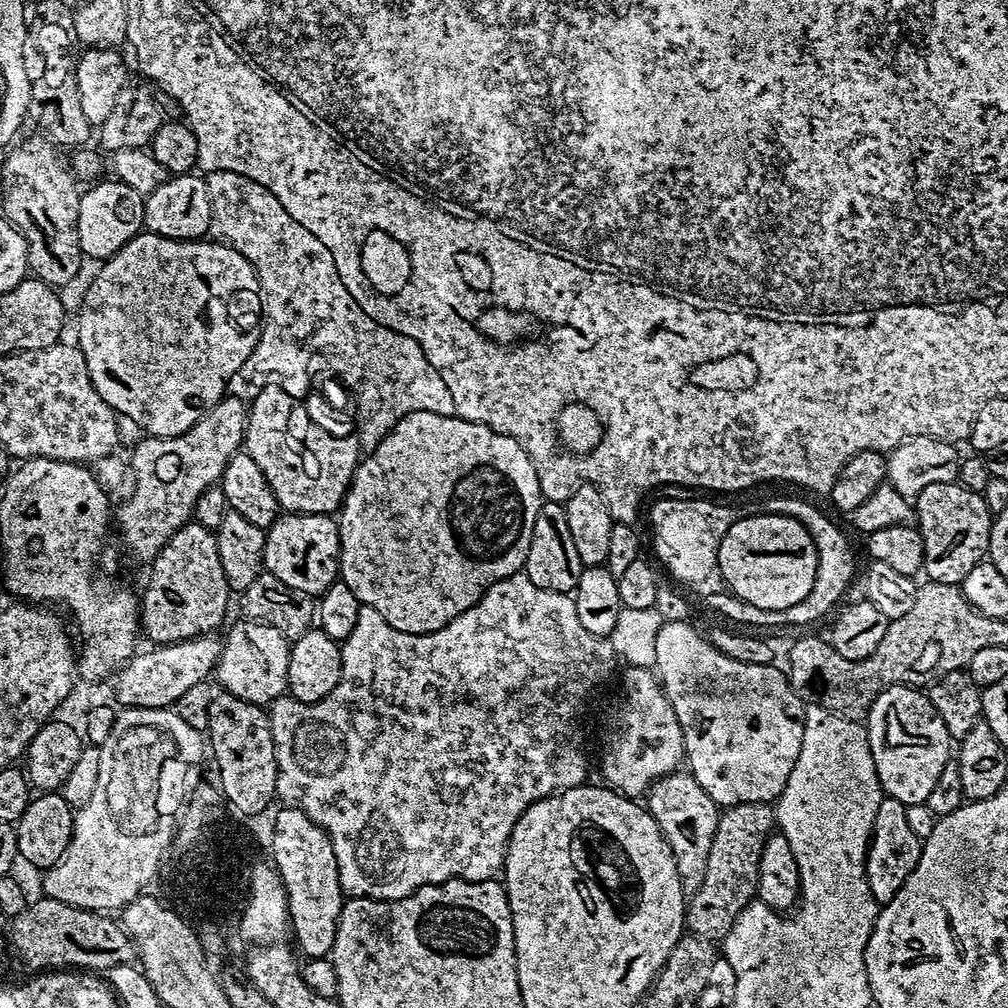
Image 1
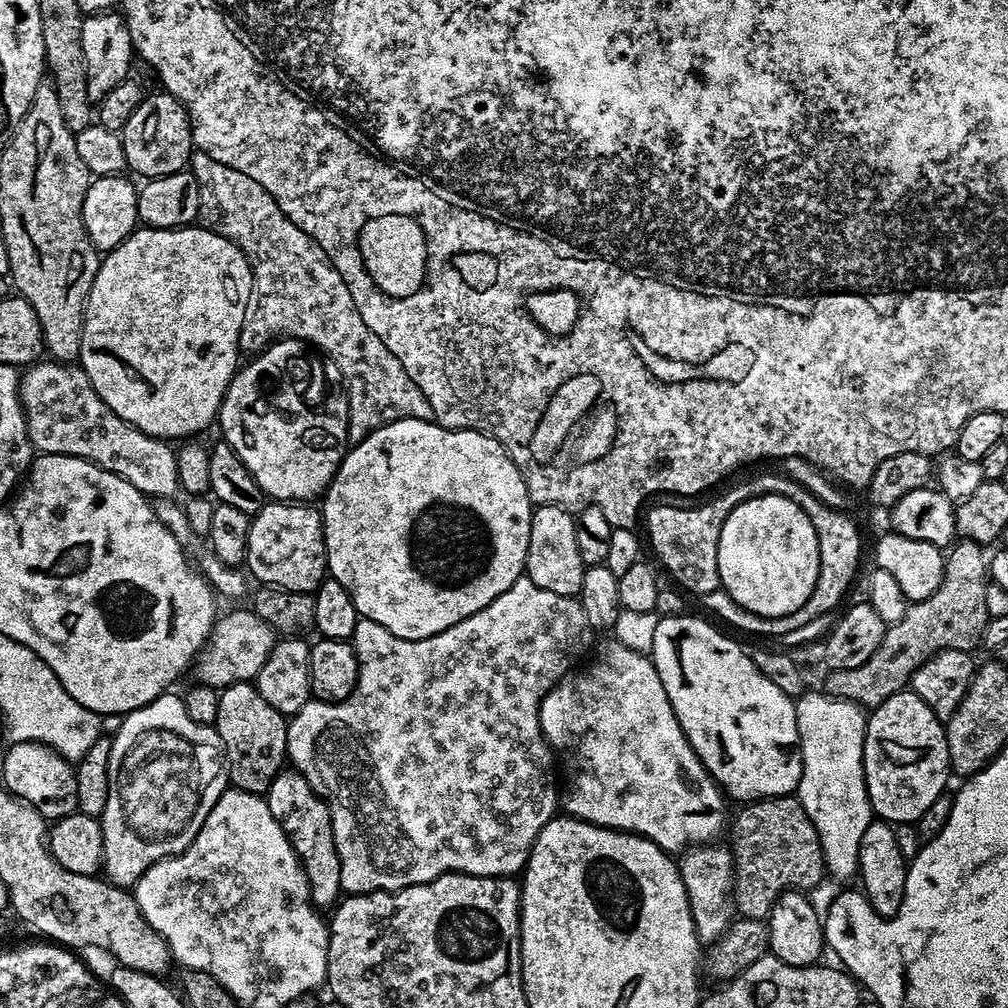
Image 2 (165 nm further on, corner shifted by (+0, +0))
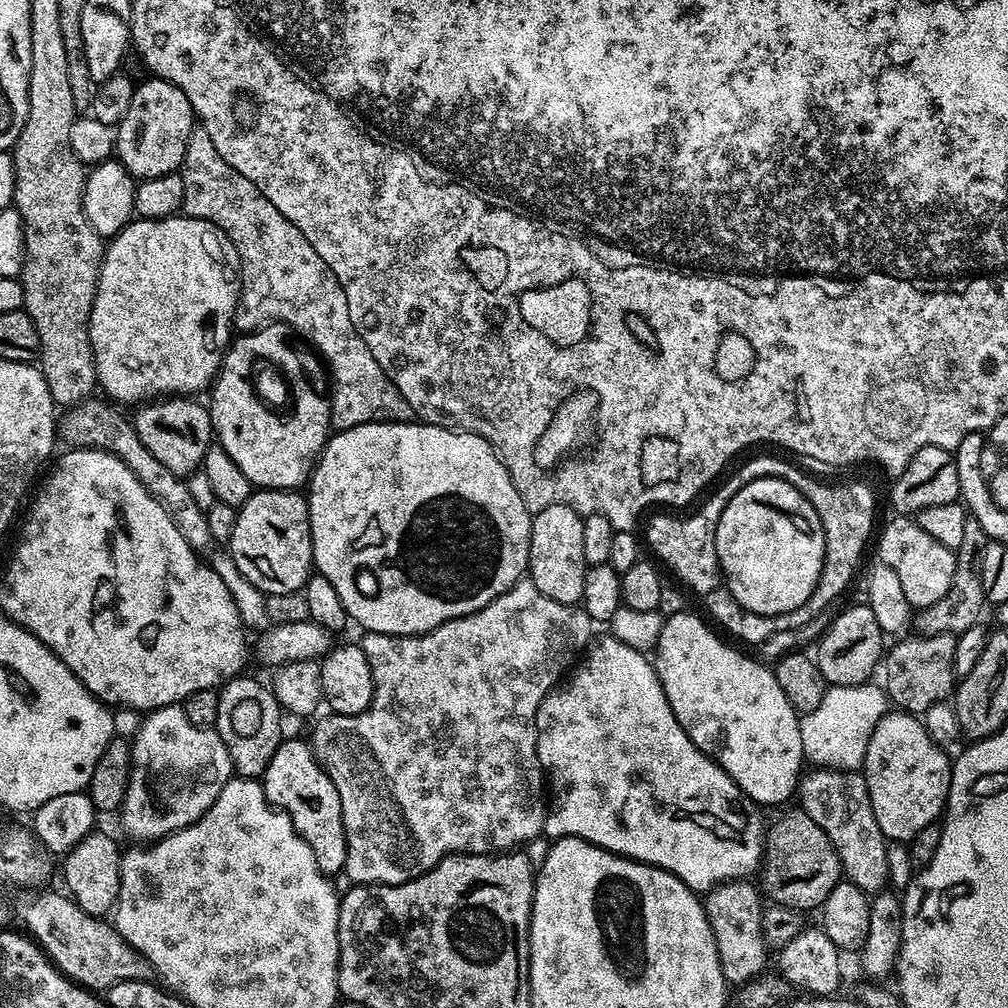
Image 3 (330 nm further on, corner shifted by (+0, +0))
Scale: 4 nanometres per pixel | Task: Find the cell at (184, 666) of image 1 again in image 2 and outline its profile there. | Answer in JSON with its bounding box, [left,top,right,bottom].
[194,606,278,690]

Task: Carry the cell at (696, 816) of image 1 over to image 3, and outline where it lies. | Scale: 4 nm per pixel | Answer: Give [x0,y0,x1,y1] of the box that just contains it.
[703,882,770,986]

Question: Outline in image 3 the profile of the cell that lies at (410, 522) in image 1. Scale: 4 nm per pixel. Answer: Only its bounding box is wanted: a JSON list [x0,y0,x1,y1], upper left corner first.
[306,422,533,636]

